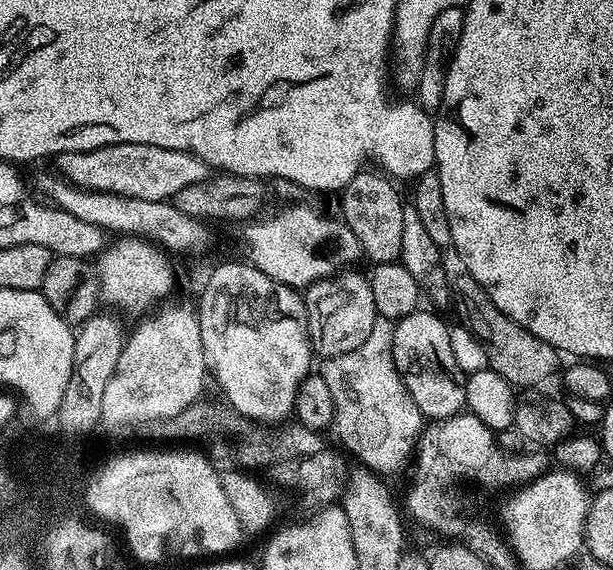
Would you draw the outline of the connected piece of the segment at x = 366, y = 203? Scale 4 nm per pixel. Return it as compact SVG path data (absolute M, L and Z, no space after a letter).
M363 171L357 173L340 190L342 197L342 213L340 212L341 220L346 222L346 226L352 231L352 235L356 235L356 239L360 243L363 254L368 258L371 257L371 262L381 263L383 261L398 261L401 255L401 243L403 242L403 202L404 197L398 194L398 189L391 178L383 175L378 171Z

